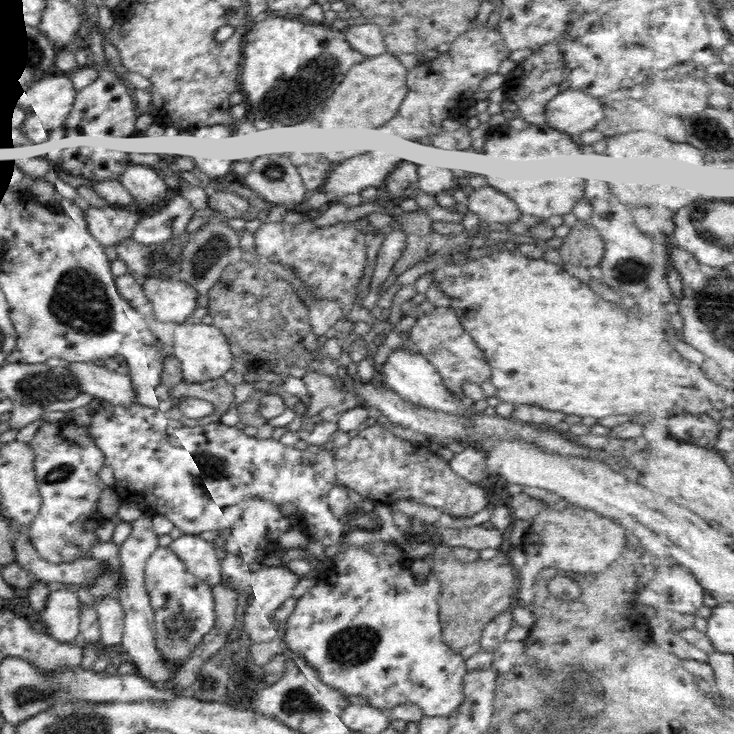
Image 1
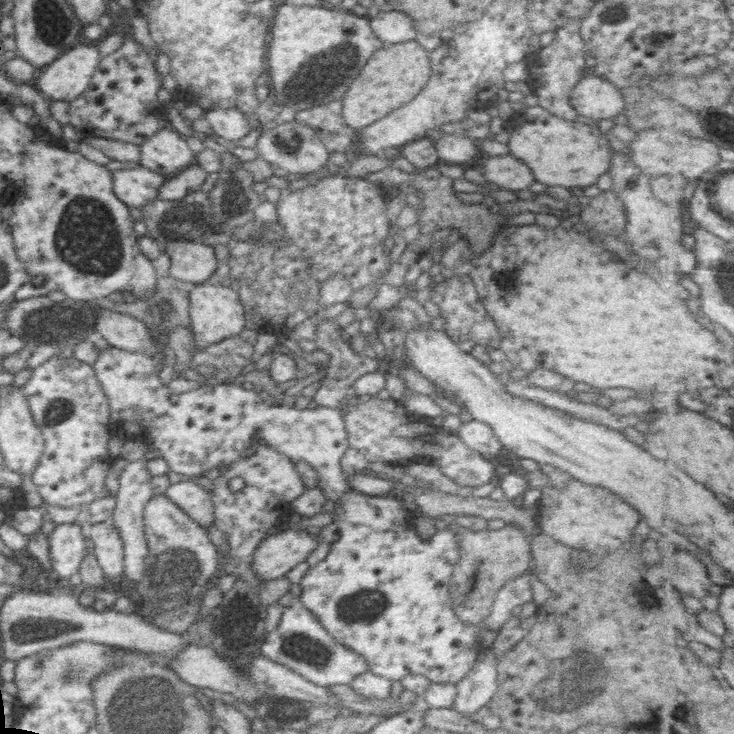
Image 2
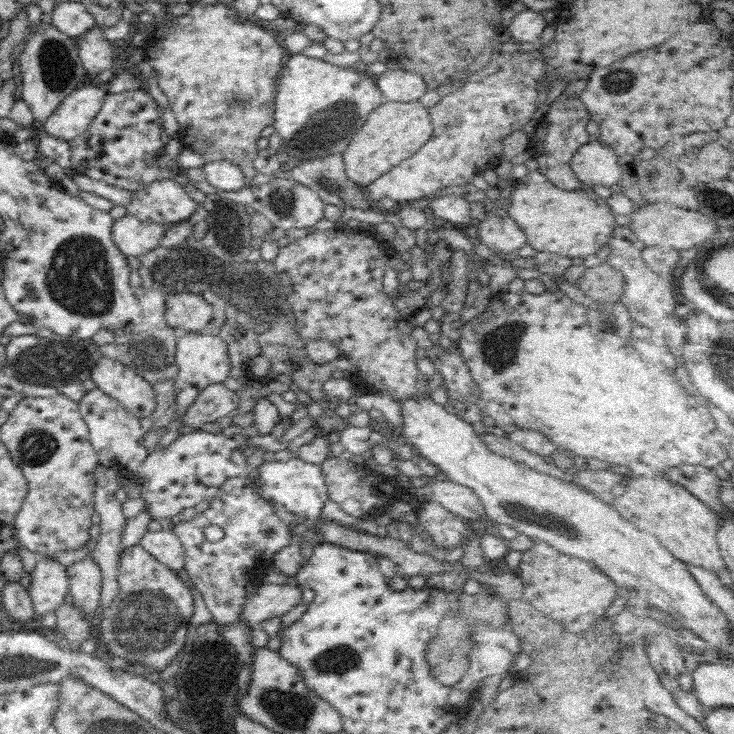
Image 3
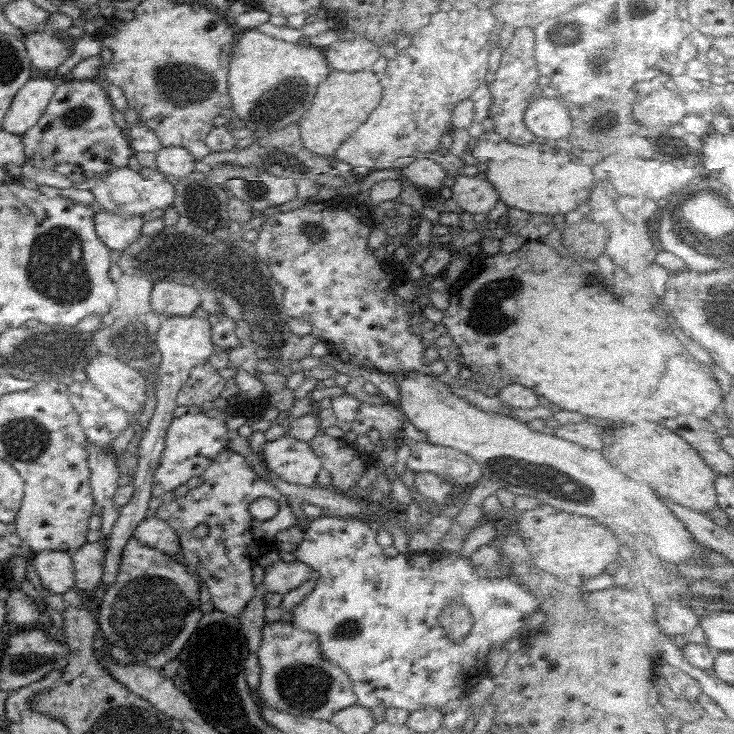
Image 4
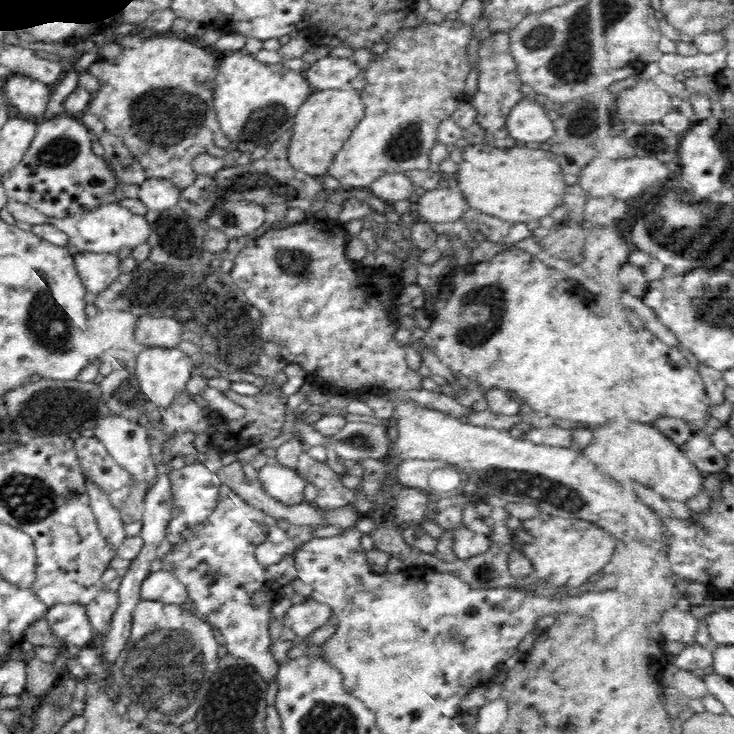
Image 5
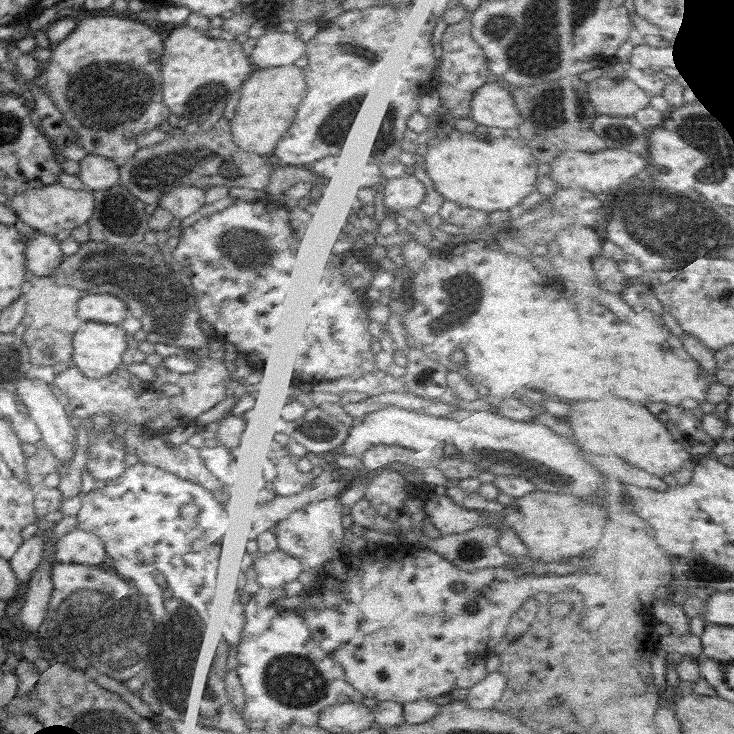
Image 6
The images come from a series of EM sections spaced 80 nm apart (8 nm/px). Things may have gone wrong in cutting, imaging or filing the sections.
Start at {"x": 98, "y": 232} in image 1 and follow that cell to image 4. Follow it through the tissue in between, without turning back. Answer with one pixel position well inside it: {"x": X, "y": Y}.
{"x": 116, "y": 232}

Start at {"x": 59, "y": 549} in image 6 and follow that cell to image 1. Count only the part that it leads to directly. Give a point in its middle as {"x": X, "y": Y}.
{"x": 200, "y": 558}

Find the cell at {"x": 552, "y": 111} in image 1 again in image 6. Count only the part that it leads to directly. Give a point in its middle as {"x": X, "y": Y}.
{"x": 494, "y": 106}

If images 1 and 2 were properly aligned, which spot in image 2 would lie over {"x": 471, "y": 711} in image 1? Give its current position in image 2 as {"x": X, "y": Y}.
{"x": 474, "y": 680}

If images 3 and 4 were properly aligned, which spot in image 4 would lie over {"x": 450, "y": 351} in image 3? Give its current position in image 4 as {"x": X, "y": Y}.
{"x": 432, "y": 316}

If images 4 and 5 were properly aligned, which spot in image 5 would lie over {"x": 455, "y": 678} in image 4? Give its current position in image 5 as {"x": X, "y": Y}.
{"x": 453, "y": 690}

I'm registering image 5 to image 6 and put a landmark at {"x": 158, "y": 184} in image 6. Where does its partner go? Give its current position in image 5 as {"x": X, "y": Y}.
{"x": 220, "y": 207}

